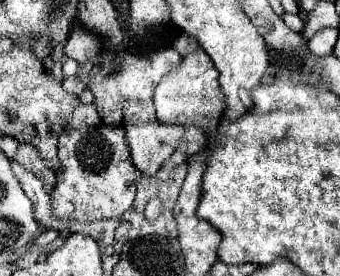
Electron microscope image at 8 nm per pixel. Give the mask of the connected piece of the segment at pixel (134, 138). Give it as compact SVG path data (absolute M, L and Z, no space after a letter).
M128 103L126 111L124 111L124 129L126 129L126 139L130 145L130 157L134 161L134 165L146 173L146 175L156 175L156 171L162 167L162 163L176 151L182 135L184 135L184 127L182 125L164 125L158 123L156 113L154 113L154 105L136 105L136 103Z

